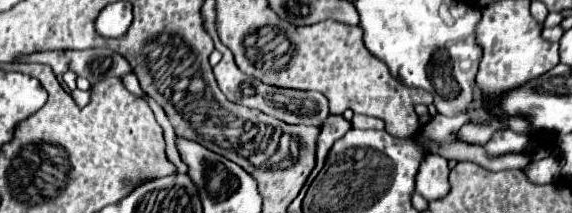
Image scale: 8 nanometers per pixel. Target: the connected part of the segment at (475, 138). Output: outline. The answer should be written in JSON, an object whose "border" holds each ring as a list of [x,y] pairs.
{"border":[[[498,121],[498,123],[494,123],[492,127],[464,125],[464,127],[462,127],[462,131],[458,133],[458,137],[460,137],[460,139],[464,139],[466,143],[476,143],[476,145],[482,145],[482,143],[486,143],[486,141],[492,137],[492,133],[494,133],[496,129],[500,129],[500,127],[506,127],[506,123]]]}

